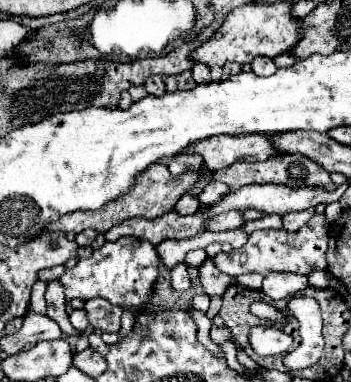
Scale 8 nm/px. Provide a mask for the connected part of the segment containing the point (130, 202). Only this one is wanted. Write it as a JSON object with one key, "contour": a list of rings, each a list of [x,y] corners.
{"contour":[[[166,164],[160,166],[152,166],[152,170],[148,170],[148,174],[144,174],[144,178],[140,178],[140,186],[136,186],[136,190],[132,190],[132,194],[126,194],[124,198],[118,198],[116,202],[112,202],[112,206],[104,206],[104,210],[94,210],[94,212],[72,212],[66,214],[64,218],[56,220],[52,226],[48,226],[48,230],[64,230],[64,232],[82,232],[86,228],[94,228],[98,232],[106,232],[112,226],[134,218],[134,216],[142,216],[142,218],[158,218],[166,212],[172,212],[176,202],[192,188],[192,184],[200,178],[200,172],[184,172],[180,176],[172,176]]]}

